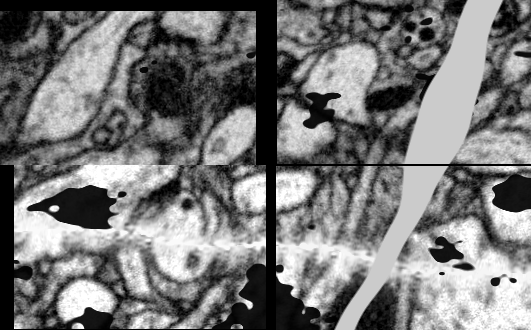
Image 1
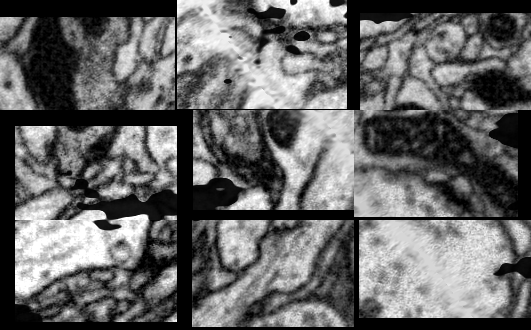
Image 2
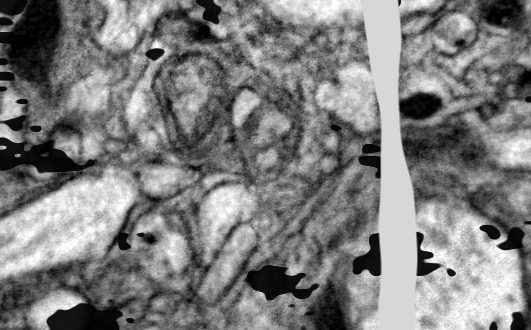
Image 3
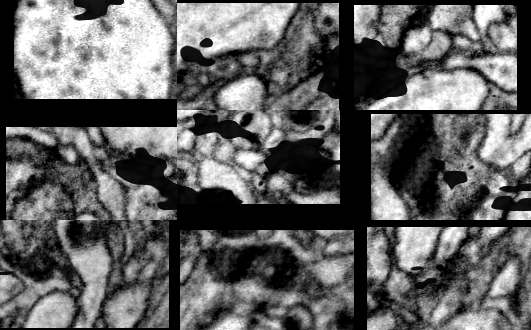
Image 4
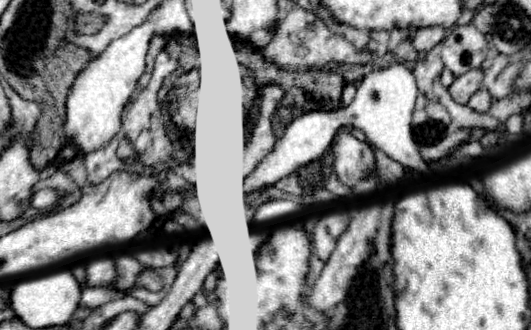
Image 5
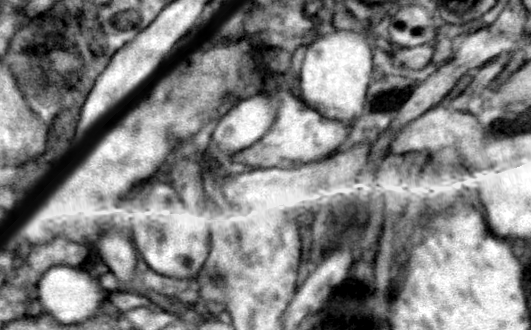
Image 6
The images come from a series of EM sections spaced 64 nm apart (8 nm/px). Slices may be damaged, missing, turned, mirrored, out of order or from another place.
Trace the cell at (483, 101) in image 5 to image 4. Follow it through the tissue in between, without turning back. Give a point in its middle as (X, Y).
(277, 183)

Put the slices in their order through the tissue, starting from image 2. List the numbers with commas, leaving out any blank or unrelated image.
2, 4, 3, 5, 1, 6

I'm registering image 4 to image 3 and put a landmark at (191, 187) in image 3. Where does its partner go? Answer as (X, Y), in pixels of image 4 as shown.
(24, 292)

